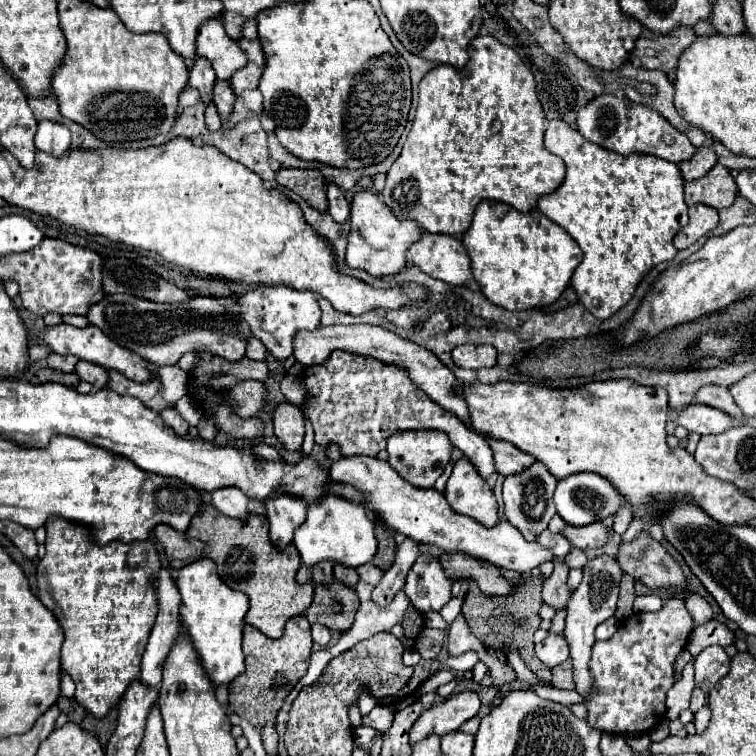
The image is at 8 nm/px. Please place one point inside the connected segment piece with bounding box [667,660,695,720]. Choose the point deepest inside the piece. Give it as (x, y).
(678, 697)

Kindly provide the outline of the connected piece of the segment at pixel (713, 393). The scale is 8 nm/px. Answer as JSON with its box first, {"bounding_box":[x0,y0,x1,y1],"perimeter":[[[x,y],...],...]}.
{"bounding_box":[695,384,743,420],"perimeter":[[[713,384],[703,386],[697,392],[695,400],[699,404],[705,404],[705,406],[711,406],[711,408],[717,408],[717,410],[725,412],[735,420],[743,420],[743,412],[739,412],[739,406],[731,400],[729,388],[725,388],[725,386],[713,386]]]}

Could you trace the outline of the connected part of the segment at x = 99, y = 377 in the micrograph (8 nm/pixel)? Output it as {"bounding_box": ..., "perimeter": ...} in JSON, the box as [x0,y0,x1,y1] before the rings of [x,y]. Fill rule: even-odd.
{"bounding_box":[75,360,107,390],"perimeter":[[[79,360],[77,368],[75,368],[77,376],[89,384],[95,386],[95,390],[101,390],[107,386],[107,370],[97,366],[97,364],[91,364],[91,362],[83,362]]]}

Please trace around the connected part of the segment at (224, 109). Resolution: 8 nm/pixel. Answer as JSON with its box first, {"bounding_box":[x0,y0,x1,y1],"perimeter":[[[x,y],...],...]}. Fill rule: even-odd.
{"bounding_box":[213,82,235,120],"perimeter":[[[217,82],[215,84],[215,96],[213,102],[217,106],[217,112],[221,116],[221,120],[227,120],[233,112],[233,104],[235,104],[235,94],[229,86],[229,82]]]}

